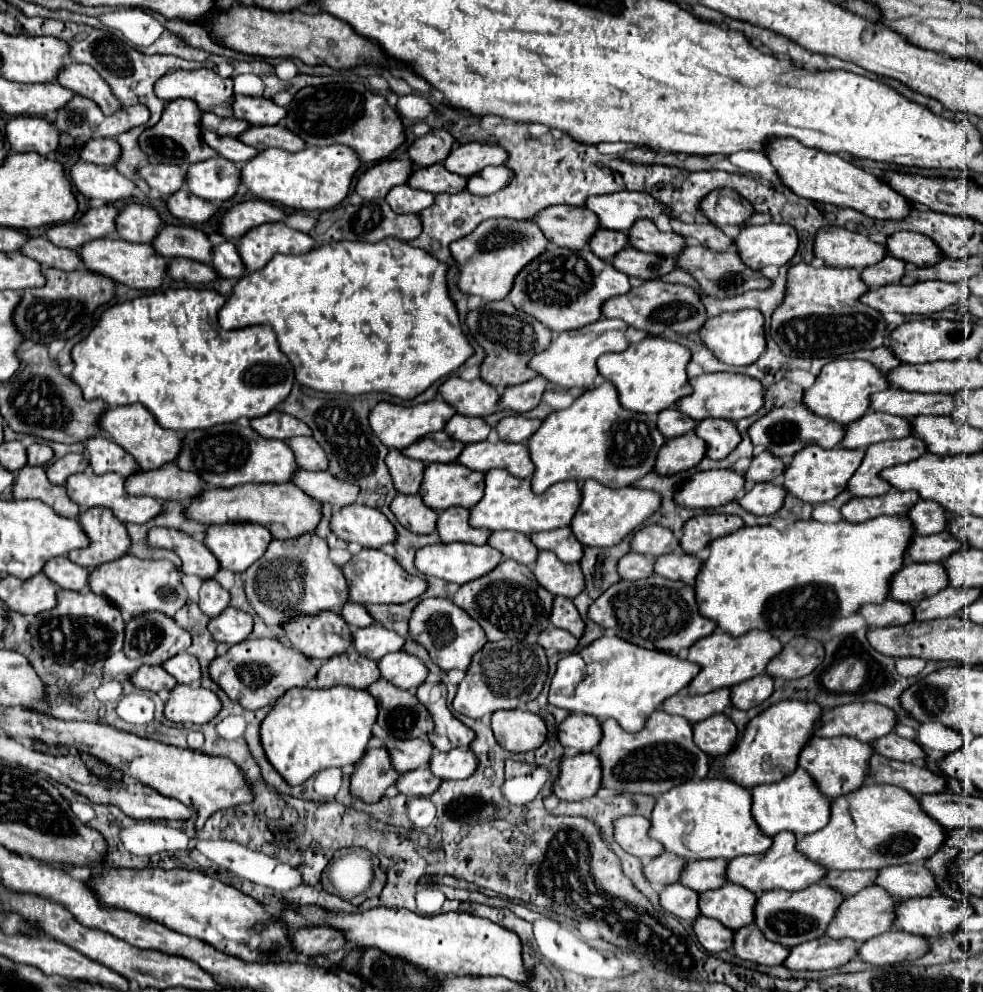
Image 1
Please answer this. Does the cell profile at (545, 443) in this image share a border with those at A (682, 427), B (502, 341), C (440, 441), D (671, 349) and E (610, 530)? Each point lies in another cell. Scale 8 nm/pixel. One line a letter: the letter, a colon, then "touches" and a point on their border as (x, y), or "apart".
A: touches (659, 429)
B: apart
C: apart
D: touches (622, 404)
E: touches (604, 484)

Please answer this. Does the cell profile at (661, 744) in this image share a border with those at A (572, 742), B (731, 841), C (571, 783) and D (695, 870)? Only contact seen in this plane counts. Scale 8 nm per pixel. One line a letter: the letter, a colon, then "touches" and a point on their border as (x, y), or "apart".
A: touches (600, 736)
B: touches (680, 784)
C: touches (599, 766)
D: apart

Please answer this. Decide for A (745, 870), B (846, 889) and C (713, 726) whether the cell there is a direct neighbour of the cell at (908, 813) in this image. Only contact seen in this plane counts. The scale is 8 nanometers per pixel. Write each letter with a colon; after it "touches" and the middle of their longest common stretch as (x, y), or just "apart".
A: touches (807, 857)
B: touches (852, 869)
C: apart

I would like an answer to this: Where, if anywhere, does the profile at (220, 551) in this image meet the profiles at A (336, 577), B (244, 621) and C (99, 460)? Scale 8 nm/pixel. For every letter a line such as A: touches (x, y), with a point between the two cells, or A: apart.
A: touches (258, 558)
B: apart
C: apart

